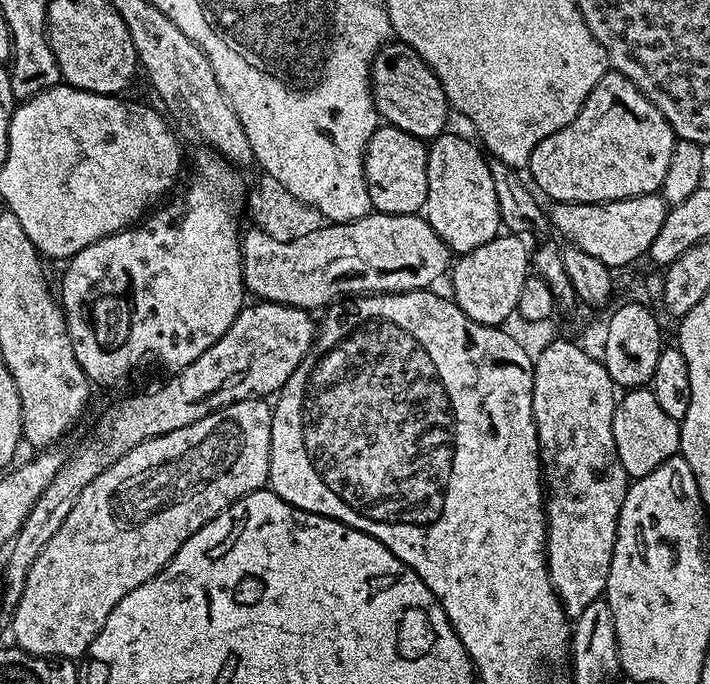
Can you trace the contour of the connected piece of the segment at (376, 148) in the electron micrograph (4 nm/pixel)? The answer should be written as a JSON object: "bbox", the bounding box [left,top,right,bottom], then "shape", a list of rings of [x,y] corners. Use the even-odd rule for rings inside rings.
{"bbox":[364,126,426,216],"shape":[[[391,126],[377,127],[364,151],[364,178],[372,208],[391,216],[414,216],[426,202],[425,141]]]}

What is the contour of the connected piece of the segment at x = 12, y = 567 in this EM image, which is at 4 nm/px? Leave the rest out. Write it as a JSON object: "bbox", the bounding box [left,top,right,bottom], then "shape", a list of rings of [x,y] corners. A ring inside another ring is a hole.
{"bbox":[4,302,318,606],"shape":[[[252,302],[241,308],[230,330],[210,346],[190,366],[179,369],[157,392],[140,392],[137,396],[128,396],[117,404],[112,404],[100,416],[100,421],[92,428],[92,437],[85,444],[80,444],[72,452],[72,457],[61,463],[58,474],[54,476],[54,482],[42,490],[42,494],[34,502],[30,514],[22,522],[19,532],[12,537],[10,547],[7,549],[8,561],[4,564],[4,600],[8,606],[15,606],[20,600],[20,595],[26,582],[26,574],[29,566],[42,554],[42,546],[58,534],[58,526],[66,522],[66,514],[74,510],[74,502],[82,495],[82,490],[102,474],[118,458],[122,458],[134,446],[138,446],[144,440],[149,440],[162,434],[170,434],[170,430],[182,430],[182,426],[190,426],[190,422],[198,422],[198,418],[206,418],[216,408],[224,408],[227,404],[233,404],[239,400],[250,400],[253,398],[268,398],[279,393],[280,389],[298,370],[298,366],[306,358],[306,354],[312,350],[313,343],[318,335],[317,321],[312,321],[307,311],[303,308],[291,308],[285,304],[269,304],[267,302]]]}

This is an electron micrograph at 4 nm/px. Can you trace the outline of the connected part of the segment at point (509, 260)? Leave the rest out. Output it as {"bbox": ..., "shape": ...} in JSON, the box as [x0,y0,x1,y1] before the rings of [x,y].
{"bbox":[450,234,526,325],"shape":[[[498,234],[492,239],[491,244],[483,244],[474,252],[465,252],[459,257],[460,260],[451,265],[450,277],[452,276],[451,299],[463,312],[474,322],[479,324],[503,325],[504,319],[510,317],[516,310],[516,299],[522,294],[522,282],[526,278],[526,252],[524,256],[525,241],[516,234]]]}

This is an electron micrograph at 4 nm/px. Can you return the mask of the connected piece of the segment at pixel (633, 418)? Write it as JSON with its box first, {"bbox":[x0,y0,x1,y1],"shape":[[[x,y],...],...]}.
{"bbox":[614,387,680,478],"shape":[[[647,387],[634,388],[625,391],[619,397],[616,409],[614,410],[614,446],[616,447],[616,459],[620,465],[627,470],[629,477],[639,478],[650,474],[662,462],[666,462],[670,457],[677,455],[680,450],[680,425],[670,414],[662,411],[662,406],[658,406],[658,398]]]}

